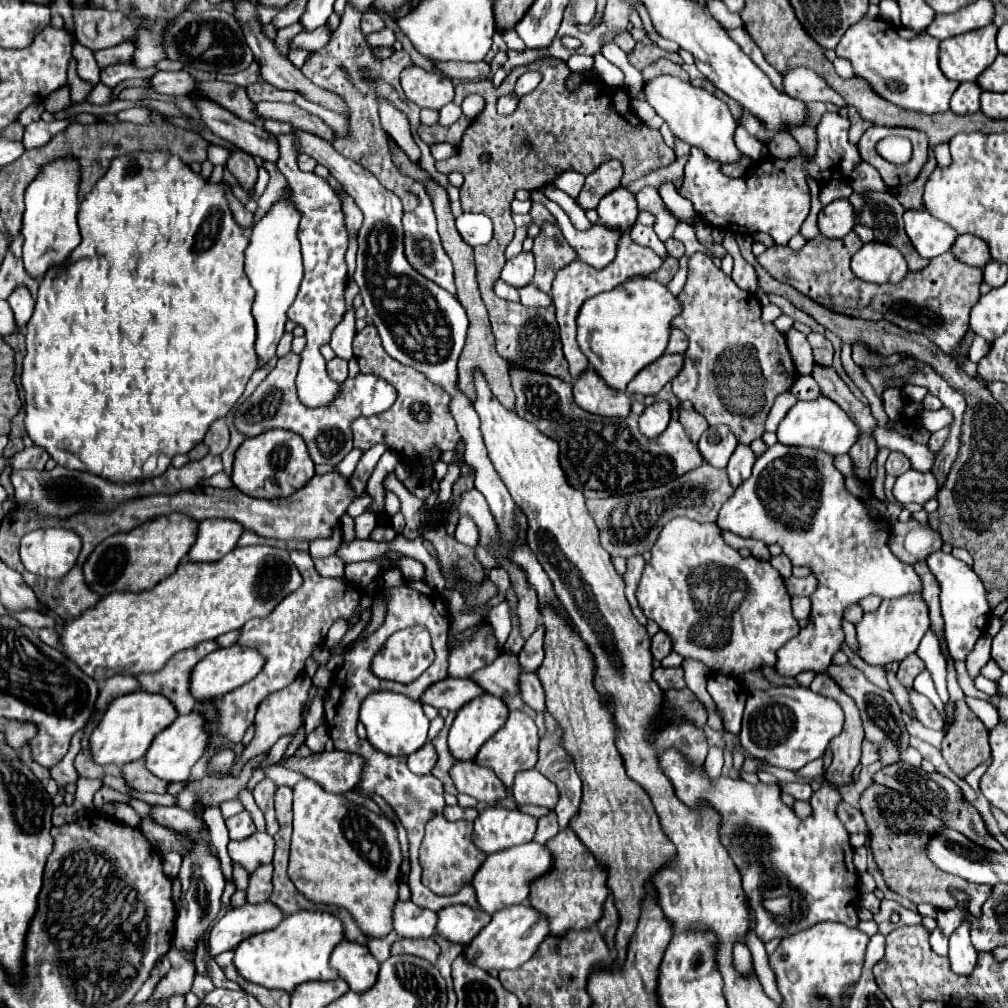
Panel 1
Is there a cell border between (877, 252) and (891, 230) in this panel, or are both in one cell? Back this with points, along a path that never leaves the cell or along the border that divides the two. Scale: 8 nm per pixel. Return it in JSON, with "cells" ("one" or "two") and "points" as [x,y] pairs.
{"cells":"two","points":[[874,240],[897,247],[904,255],[908,271]]}

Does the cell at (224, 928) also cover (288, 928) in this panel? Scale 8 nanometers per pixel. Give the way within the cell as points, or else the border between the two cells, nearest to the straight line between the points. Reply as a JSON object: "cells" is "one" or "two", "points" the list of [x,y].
{"cells":"two","points":[[234,951],[239,946],[239,943],[246,938],[252,937],[255,933],[262,933],[276,927],[283,921],[284,916]]}

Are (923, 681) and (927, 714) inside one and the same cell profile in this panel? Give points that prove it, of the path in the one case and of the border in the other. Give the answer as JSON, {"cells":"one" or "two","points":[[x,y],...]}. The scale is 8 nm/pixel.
{"cells":"two","points":[[912,688],[916,689],[917,693],[921,693],[922,696],[928,697],[929,701],[933,703],[942,715],[942,718],[947,719]]}

